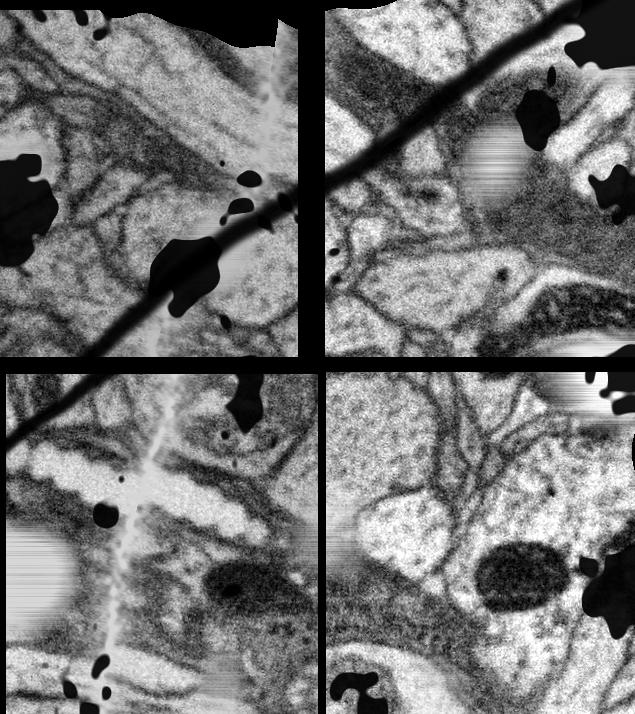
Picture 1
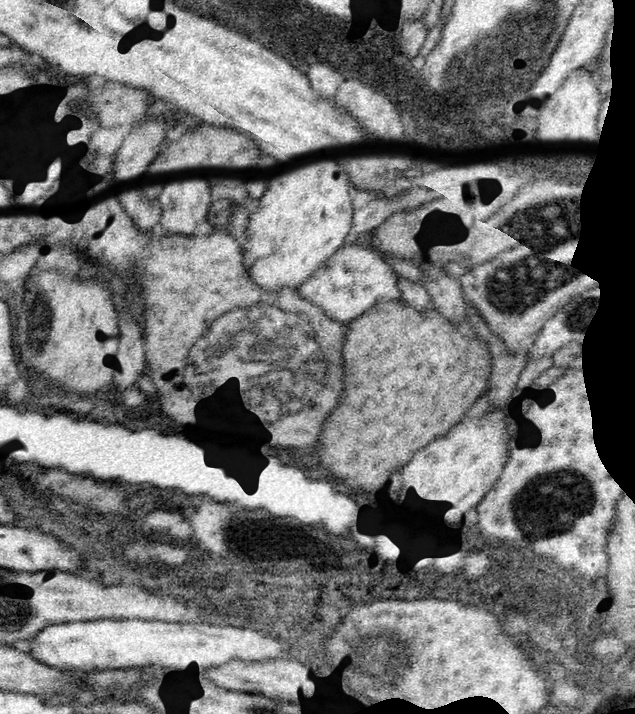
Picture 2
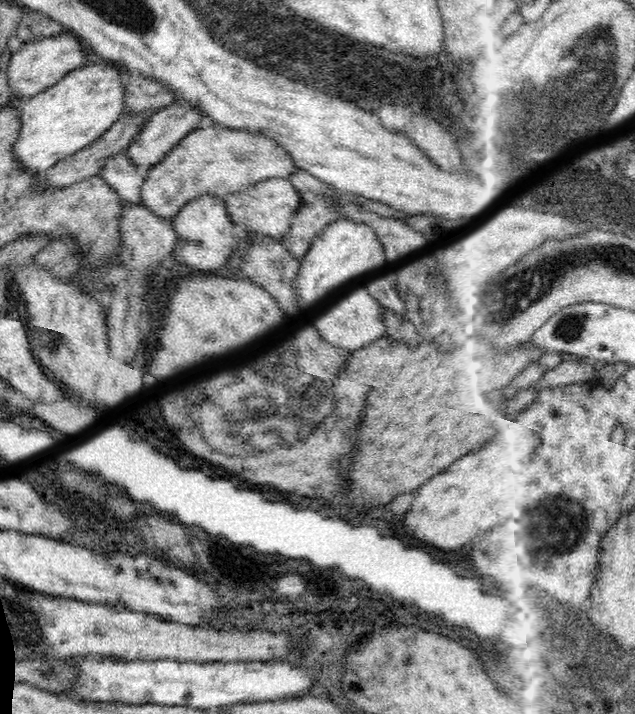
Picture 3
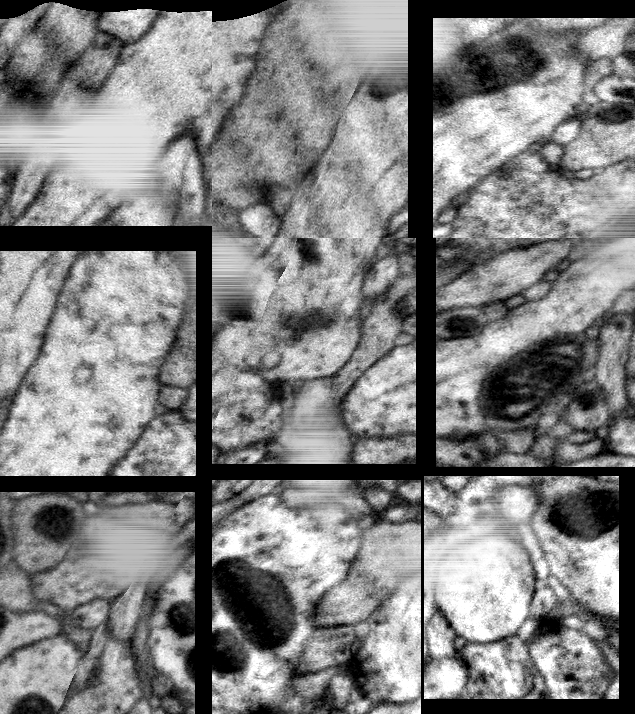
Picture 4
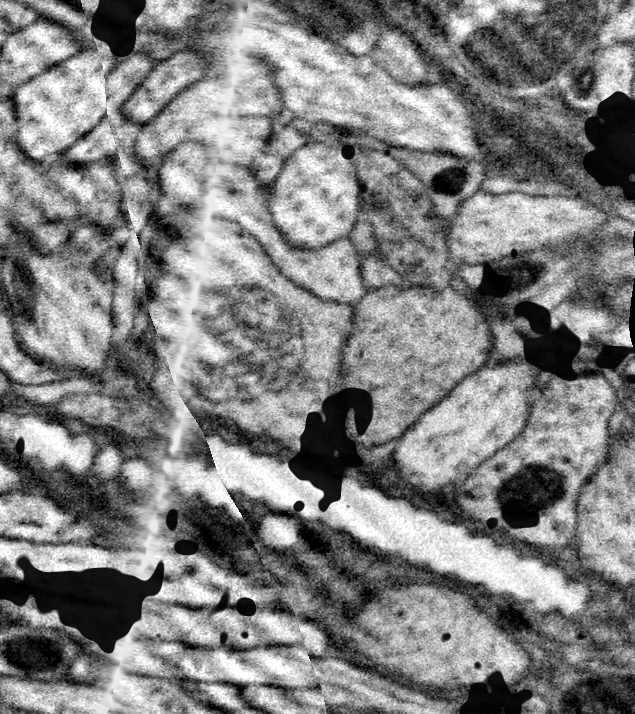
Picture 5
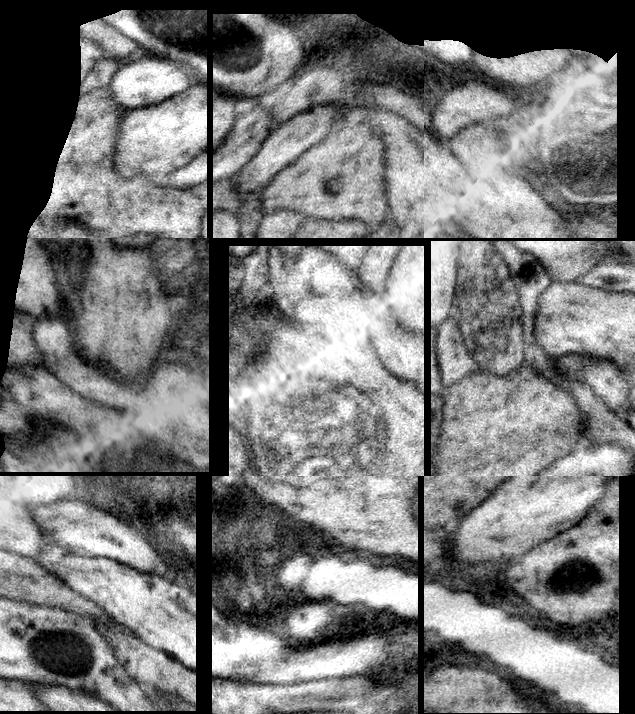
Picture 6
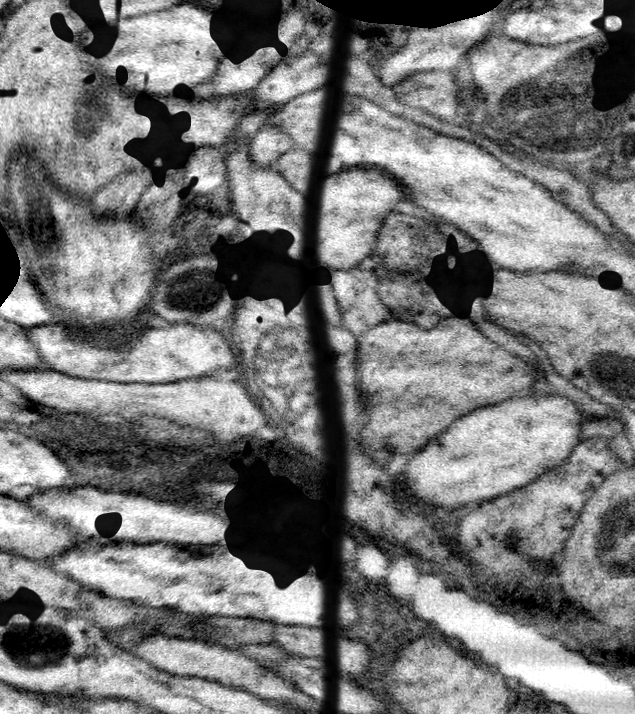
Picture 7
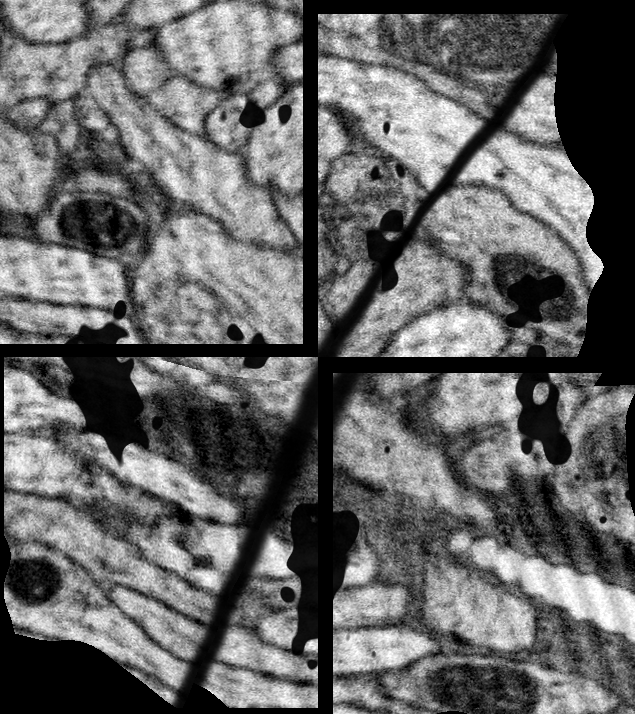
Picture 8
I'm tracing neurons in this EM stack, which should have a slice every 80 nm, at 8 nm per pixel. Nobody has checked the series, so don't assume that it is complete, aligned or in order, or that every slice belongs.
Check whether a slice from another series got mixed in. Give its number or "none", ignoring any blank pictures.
4

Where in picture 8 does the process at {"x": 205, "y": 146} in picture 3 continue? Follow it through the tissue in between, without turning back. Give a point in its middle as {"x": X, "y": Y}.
{"x": 227, "y": 46}

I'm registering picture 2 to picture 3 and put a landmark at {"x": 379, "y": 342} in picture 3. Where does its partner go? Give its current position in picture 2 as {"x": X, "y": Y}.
{"x": 383, "y": 298}

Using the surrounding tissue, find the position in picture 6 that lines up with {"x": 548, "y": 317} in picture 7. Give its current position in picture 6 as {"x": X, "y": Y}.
{"x": 599, "y": 340}

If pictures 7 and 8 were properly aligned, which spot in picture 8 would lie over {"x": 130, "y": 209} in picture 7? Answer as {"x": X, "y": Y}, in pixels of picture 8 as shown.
{"x": 24, "y": 136}

